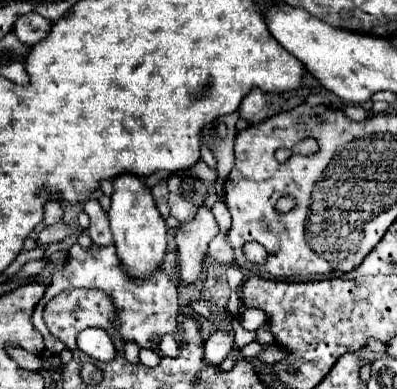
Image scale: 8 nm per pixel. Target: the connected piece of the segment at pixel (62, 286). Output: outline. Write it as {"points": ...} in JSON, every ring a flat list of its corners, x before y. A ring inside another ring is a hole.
{"points":[[74,243,70,249,70,257,68,257,68,265,64,265,60,271,54,271,50,285,46,287,44,297,38,301,32,321,34,327,44,335,44,343,46,349,52,353,60,353,62,349,66,349,64,343,60,343,58,339,52,337,52,333,48,331,46,323,44,323,44,307,46,303,56,297,62,291,68,289,76,289,76,287,84,287,84,289,102,289,106,291,114,305,120,309,118,311,118,331,126,341,136,341,138,347,146,347,152,349,150,341,152,337,164,337,166,333,176,335,178,333,178,291,176,285,170,281,170,277,166,275,166,271,162,267,158,267,152,275,142,277,142,279,130,279,126,267,122,265,122,261,116,255,116,247,114,245,90,245,88,249,84,249,80,243]]}

